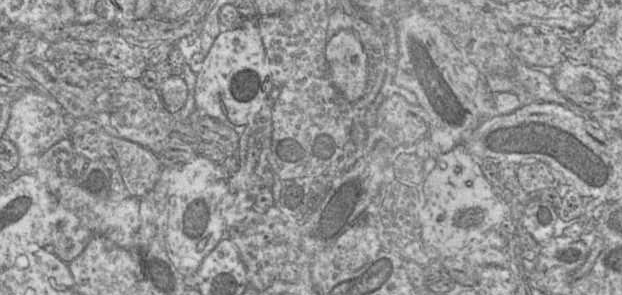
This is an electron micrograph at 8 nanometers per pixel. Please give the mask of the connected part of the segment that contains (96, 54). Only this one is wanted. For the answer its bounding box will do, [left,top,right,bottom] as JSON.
[90,35,149,80]

